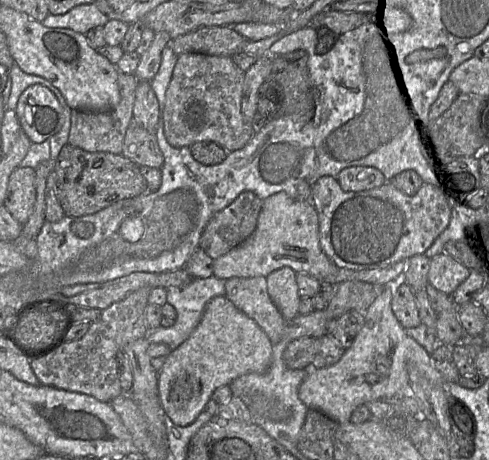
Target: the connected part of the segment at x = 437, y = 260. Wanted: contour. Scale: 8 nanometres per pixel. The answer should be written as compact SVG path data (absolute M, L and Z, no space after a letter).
M445 252L430 259L428 283L437 290L451 295L469 276L471 269Z

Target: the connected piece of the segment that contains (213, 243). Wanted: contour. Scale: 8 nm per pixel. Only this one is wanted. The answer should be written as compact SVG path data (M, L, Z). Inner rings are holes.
M252 191L242 192L229 206L209 220L200 238L200 248L215 260L242 244L256 229L263 201Z

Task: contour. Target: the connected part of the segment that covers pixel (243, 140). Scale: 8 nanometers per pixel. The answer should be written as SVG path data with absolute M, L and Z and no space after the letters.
M200 52L178 55L166 91L163 111L164 134L169 144L181 148L190 147L200 141L214 141L228 152L244 147L254 135L251 122L244 118L241 110L245 72L233 62L231 57Z

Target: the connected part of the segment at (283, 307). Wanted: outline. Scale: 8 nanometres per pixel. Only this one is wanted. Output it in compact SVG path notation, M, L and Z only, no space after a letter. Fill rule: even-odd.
M290 267L273 271L267 278L268 294L286 321L299 314L297 273Z

